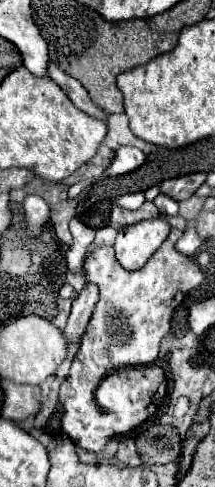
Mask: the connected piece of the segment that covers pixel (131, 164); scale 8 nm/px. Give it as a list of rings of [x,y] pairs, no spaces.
[[[121,146],[107,170],[107,176],[121,176],[133,172],[145,162],[145,154],[135,146]]]

